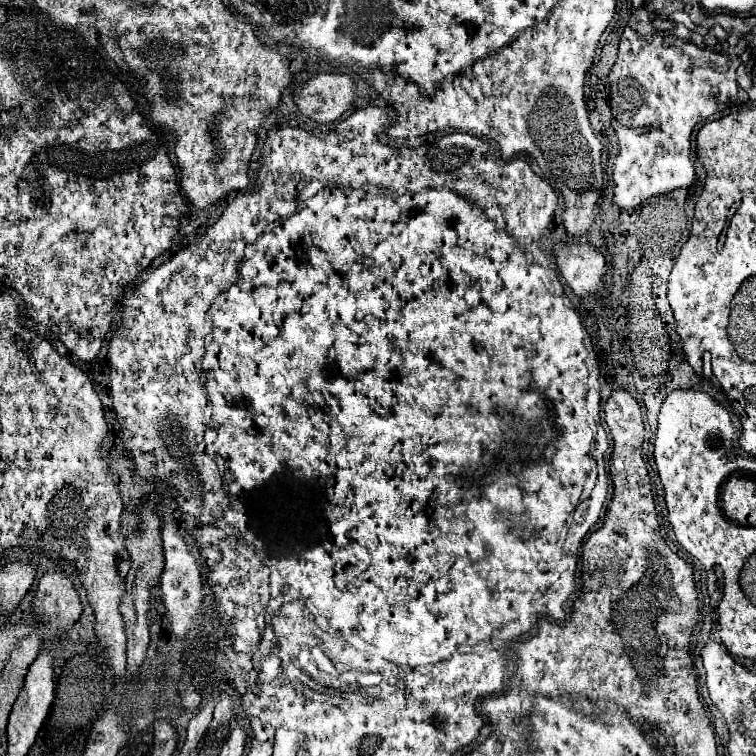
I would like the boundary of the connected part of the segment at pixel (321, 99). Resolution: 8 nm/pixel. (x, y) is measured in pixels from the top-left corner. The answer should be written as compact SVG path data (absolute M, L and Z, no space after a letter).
M318 73L294 91L300 113L318 123L332 123L354 103L354 81L344 73Z

